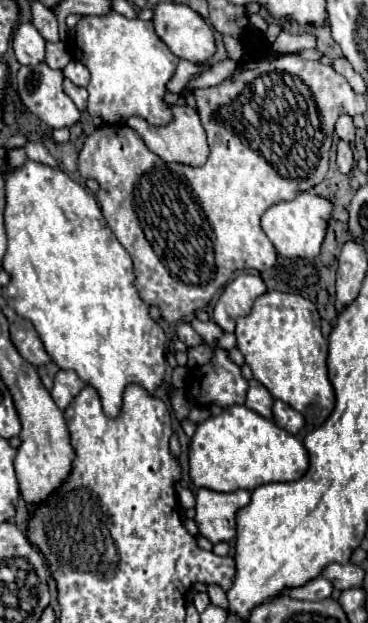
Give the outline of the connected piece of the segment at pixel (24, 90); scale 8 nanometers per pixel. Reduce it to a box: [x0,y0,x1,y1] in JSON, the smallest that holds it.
[16,62,80,128]

